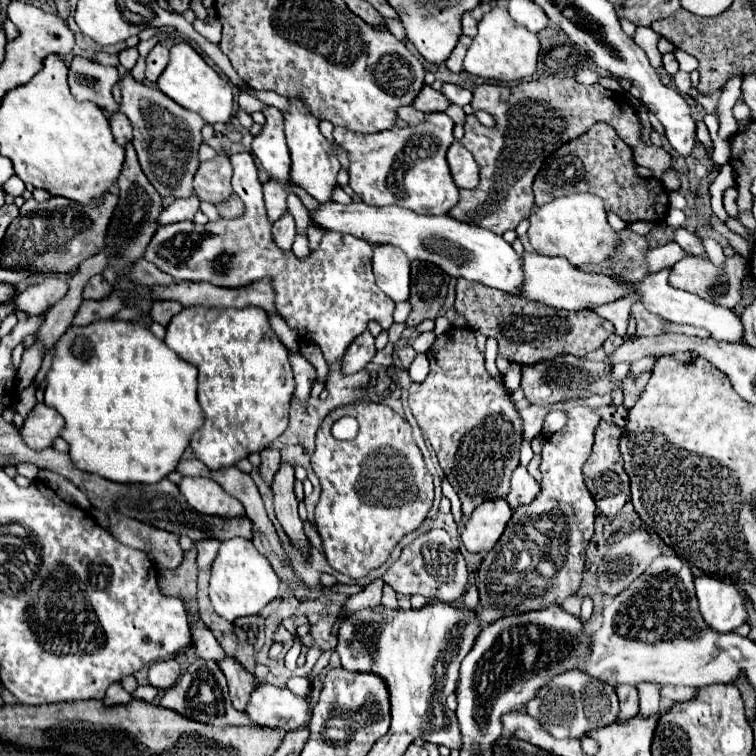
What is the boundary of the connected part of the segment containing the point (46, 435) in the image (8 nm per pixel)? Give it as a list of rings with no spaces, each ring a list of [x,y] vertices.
[[[37,404],[27,416],[21,434],[25,436],[25,442],[31,448],[43,450],[53,444],[53,440],[61,434],[63,428],[65,428],[65,420],[59,416],[57,410],[45,404]]]

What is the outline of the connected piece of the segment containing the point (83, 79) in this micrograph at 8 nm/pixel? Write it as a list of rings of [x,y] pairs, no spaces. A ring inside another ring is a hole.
[[[73,56],[69,64],[69,86],[77,100],[89,100],[109,113],[119,111],[111,88],[119,80],[117,68],[95,64],[83,56]]]

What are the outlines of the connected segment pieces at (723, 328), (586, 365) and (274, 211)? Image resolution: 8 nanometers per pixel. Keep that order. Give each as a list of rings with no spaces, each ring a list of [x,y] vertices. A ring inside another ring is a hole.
[[[665,268],[661,272],[657,272],[657,274],[647,274],[641,280],[641,284],[637,284],[633,288],[635,292],[641,294],[641,302],[649,312],[653,312],[653,314],[657,314],[657,316],[661,316],[665,320],[673,320],[677,324],[691,324],[691,326],[697,326],[697,328],[705,328],[711,334],[711,338],[715,338],[719,342],[733,342],[733,344],[741,342],[741,344],[745,344],[745,340],[743,340],[745,328],[741,324],[739,314],[735,314],[733,310],[729,310],[725,306],[711,304],[711,302],[707,302],[707,300],[703,300],[703,298],[699,298],[695,294],[689,294],[685,290],[673,288],[668,282],[669,273],[670,268]]]
[[[563,354],[563,356],[557,356],[555,360],[541,360],[537,364],[523,366],[521,388],[525,392],[525,398],[531,404],[549,406],[561,400],[583,398],[591,394],[609,394],[609,386],[611,386],[609,378],[611,378],[611,368],[607,368],[605,362],[591,362],[585,358]]]
[[[267,182],[263,184],[263,196],[265,196],[265,206],[269,212],[271,222],[275,222],[283,212],[285,212],[285,190],[277,182]]]

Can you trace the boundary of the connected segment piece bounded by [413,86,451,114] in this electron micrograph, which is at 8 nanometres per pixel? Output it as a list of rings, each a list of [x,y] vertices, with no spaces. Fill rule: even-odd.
[[[425,86],[421,90],[421,96],[417,96],[417,100],[413,102],[413,106],[415,104],[421,104],[421,110],[427,112],[427,114],[431,114],[431,112],[445,112],[451,102],[441,92],[433,90],[431,86]]]

